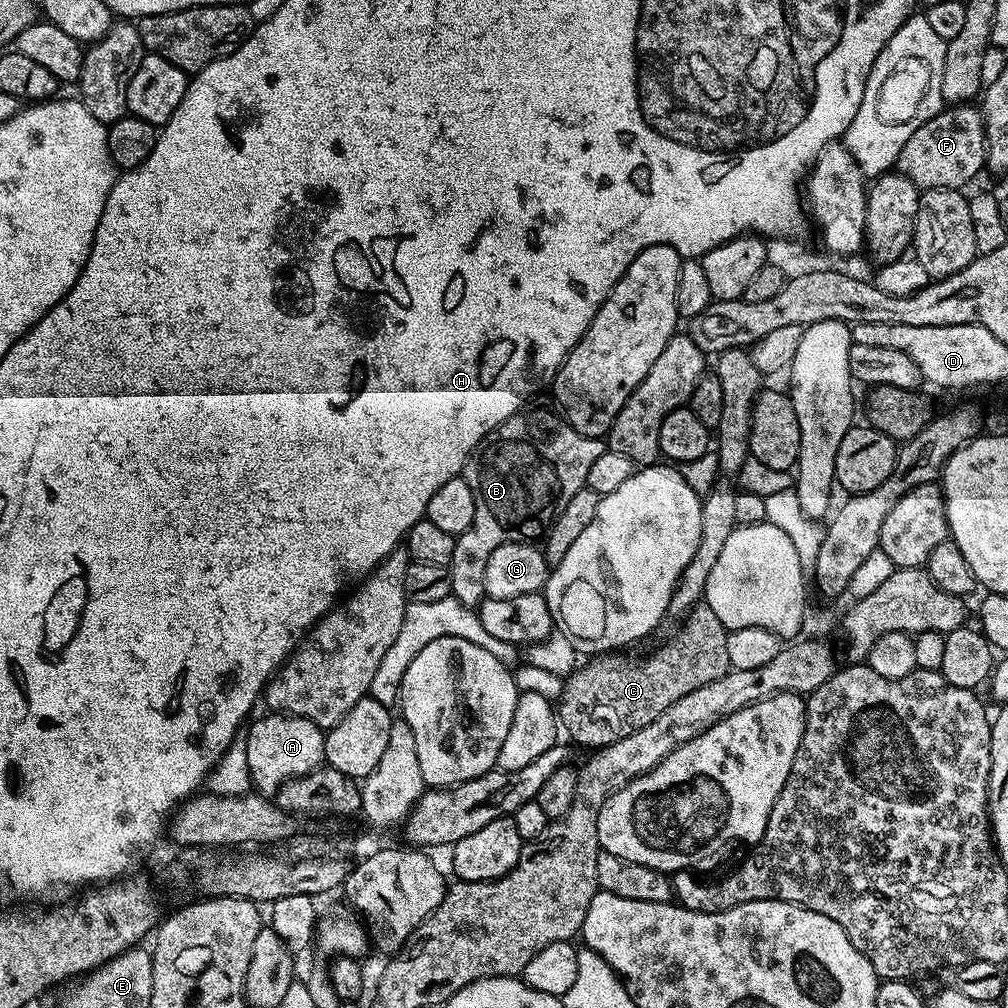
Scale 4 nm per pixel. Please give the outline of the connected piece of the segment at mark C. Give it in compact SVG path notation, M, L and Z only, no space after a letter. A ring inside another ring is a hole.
M701 602L687 616L683 617L680 629L665 642L661 648L653 650L649 656L624 656L623 651L605 652L603 654L593 655L591 658L579 665L569 673L563 681L563 688L558 699L558 724L561 729L568 731L568 736L576 744L581 744L587 750L595 750L604 748L610 742L618 742L618 738L626 738L626 734L634 734L634 730L642 730L642 726L650 726L650 722L654 722L654 718L658 718L658 714L663 714L669 706L674 706L674 702L678 702L678 698L684 697L686 694L691 694L693 690L698 690L698 686L706 686L706 682L714 682L714 678L722 678L730 671L728 663L730 658L726 654L726 642L728 641L729 631L722 626L722 622L718 622L718 614L714 614L714 610L710 610L710 606L706 602Z

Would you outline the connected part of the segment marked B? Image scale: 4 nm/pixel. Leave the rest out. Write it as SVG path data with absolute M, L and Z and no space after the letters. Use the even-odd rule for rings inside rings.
M525 406L515 412L506 422L502 422L488 436L485 436L472 451L465 464L463 477L470 490L474 490L474 522L464 533L456 537L454 558L447 564L452 579L452 595L458 602L470 609L475 609L485 599L484 579L486 562L494 550L503 544L526 544L536 542L556 523L556 517L588 483L590 466L594 466L598 454L606 451L603 439L586 434L578 434L559 411L551 412L548 408Z

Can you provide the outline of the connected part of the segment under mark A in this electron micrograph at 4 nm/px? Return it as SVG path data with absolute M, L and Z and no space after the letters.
M267 715L261 720L253 719L246 728L248 736L243 737L252 787L260 794L274 794L287 780L310 774L325 763L325 729L301 716Z

